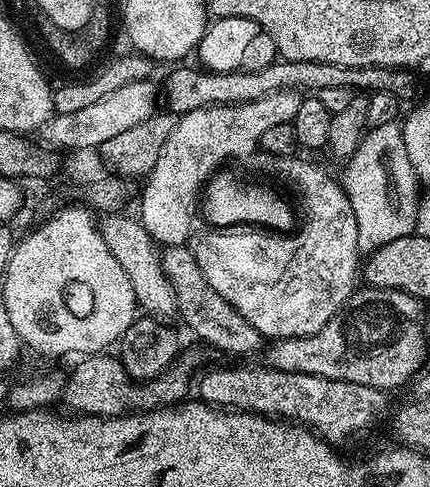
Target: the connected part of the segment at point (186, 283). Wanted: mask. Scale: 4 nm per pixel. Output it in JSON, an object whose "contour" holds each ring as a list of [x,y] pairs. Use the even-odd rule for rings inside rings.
{"contour":[[[190,245],[164,246],[161,250],[163,272],[173,288],[173,296],[177,300],[177,314],[183,322],[203,342],[208,342],[217,350],[225,350],[229,354],[251,354],[262,342],[264,335],[260,334],[241,312],[237,312],[209,280],[205,280],[205,272],[195,259],[195,250]]]}

